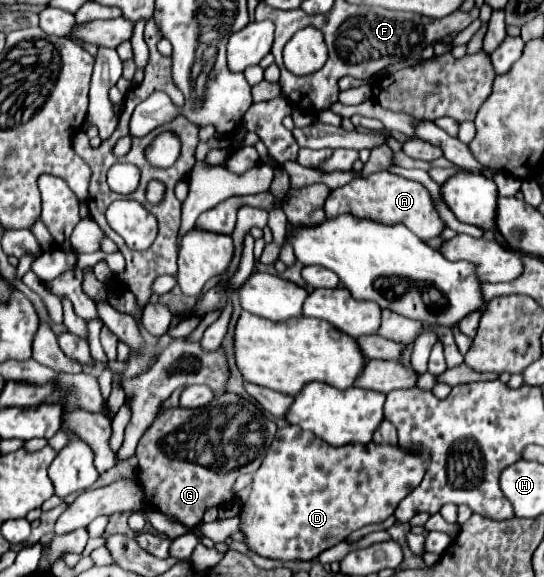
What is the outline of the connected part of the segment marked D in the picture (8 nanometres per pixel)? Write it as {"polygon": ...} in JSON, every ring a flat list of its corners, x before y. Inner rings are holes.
{"polygon":[[286,425,284,429,278,429,270,449,268,449,268,455,264,459,264,463,260,465,260,469,254,473,254,481,252,481,252,493,248,497,248,501,242,505,242,511,240,511,240,533,244,535,244,543,250,551,254,551,256,555,264,557,264,559,274,559,274,561,312,561,316,559,322,551,342,543,352,531,356,529,362,529,364,525,372,525,372,523,380,523,384,519,388,519,394,509,398,507,398,503,412,491,418,487,420,479,424,479,424,471,428,469,428,451,424,451,424,447,414,447,412,451,404,451,404,447,400,445,390,445,390,443,368,443,368,445,362,445,362,443,350,443,348,447,332,447,328,443,324,443,322,439,316,439,316,435,312,435,310,431,304,431,296,425]]}

